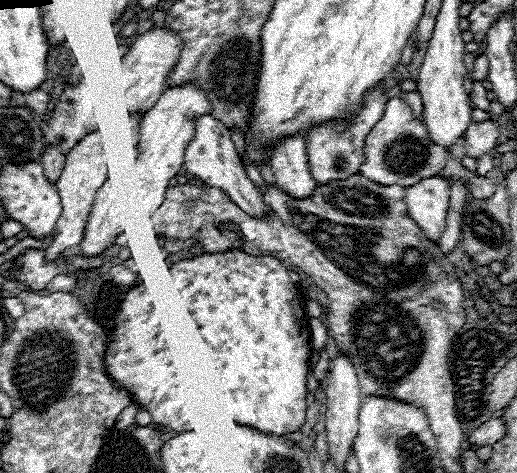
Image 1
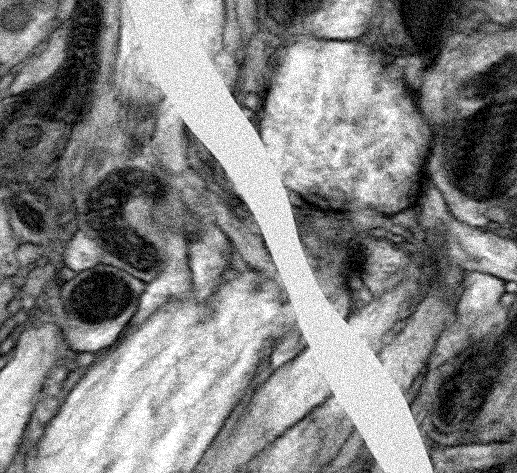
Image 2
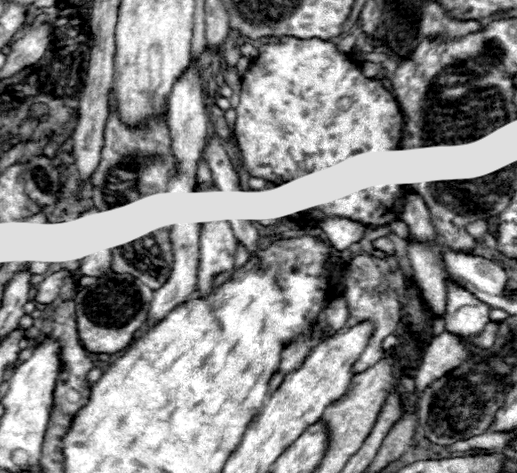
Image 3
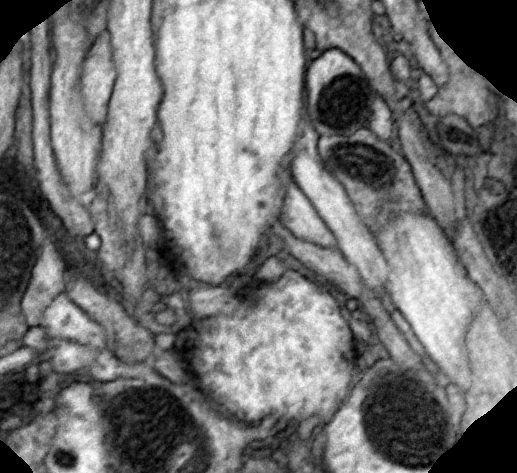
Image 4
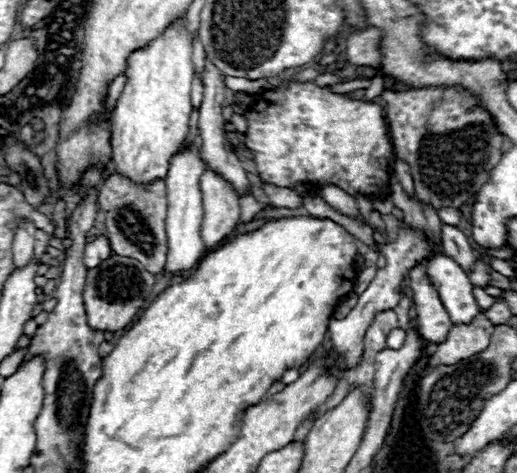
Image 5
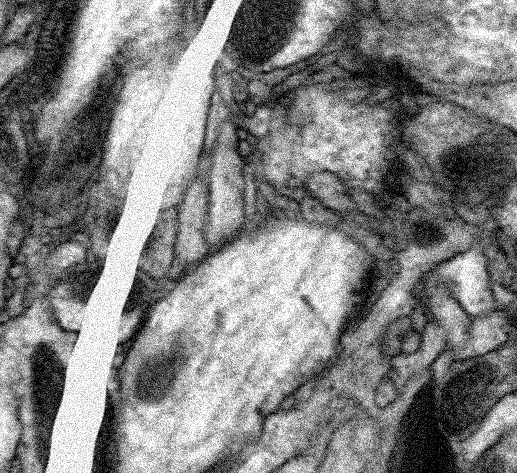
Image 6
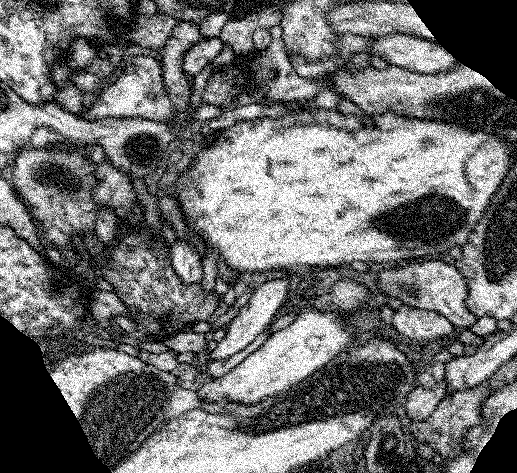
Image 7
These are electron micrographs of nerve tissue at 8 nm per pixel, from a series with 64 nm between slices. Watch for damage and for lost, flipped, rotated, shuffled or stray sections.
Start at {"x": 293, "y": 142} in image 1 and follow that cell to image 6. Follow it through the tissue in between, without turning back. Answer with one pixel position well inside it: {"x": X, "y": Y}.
{"x": 226, "y": 187}

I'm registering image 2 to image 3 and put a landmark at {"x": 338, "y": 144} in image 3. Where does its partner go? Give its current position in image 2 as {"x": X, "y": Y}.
{"x": 362, "y": 159}

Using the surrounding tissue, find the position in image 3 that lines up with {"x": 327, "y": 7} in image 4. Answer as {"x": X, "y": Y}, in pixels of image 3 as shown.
{"x": 62, "y": 381}

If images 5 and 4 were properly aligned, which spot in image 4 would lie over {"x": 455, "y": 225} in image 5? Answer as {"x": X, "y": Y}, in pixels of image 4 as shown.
{"x": 110, "y": 381}

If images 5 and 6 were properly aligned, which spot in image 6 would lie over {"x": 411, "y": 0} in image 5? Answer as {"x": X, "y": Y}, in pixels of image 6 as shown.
{"x": 430, "y": 6}

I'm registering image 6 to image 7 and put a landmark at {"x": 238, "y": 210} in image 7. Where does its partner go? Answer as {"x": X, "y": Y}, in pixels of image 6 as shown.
{"x": 308, "y": 250}

